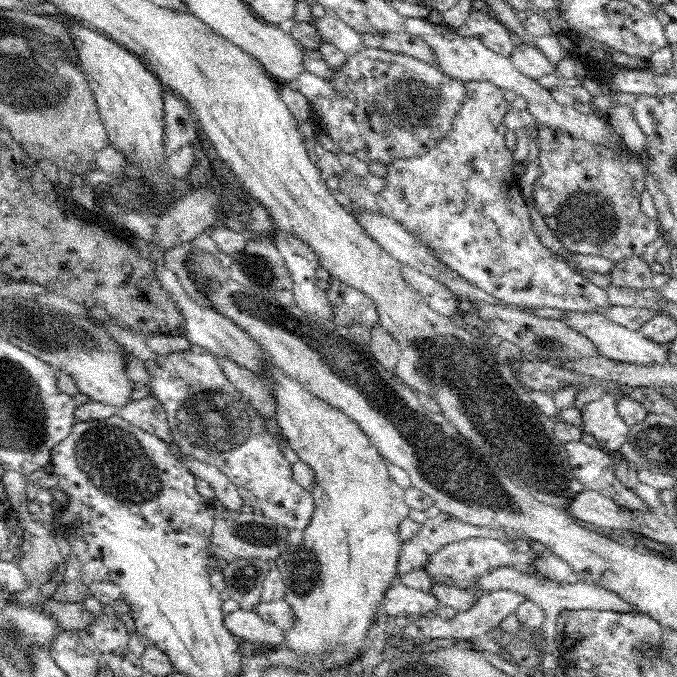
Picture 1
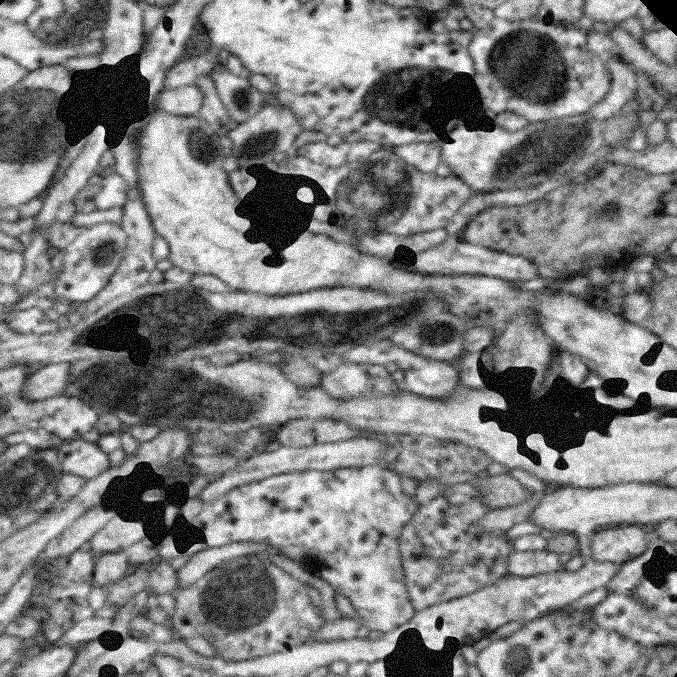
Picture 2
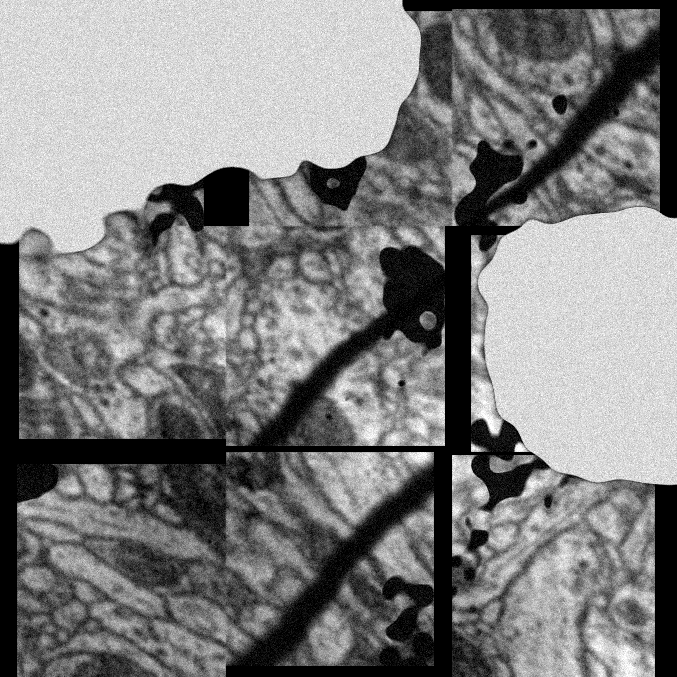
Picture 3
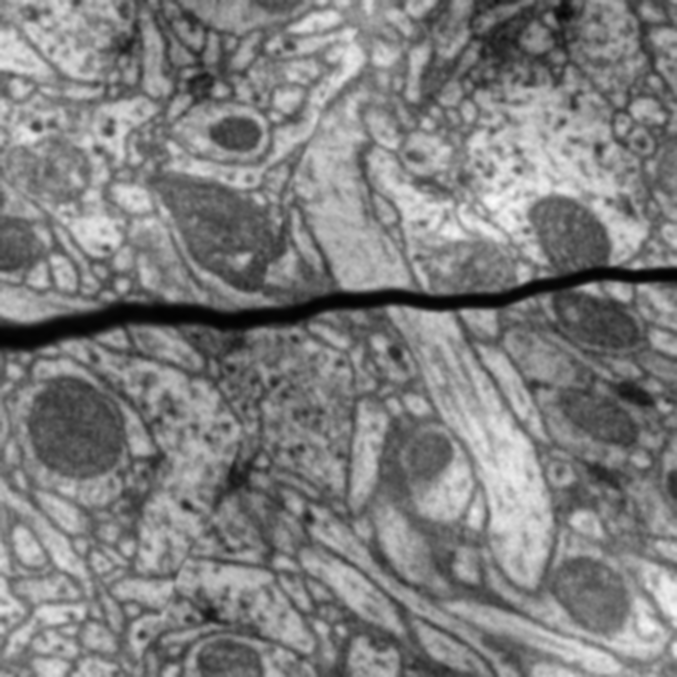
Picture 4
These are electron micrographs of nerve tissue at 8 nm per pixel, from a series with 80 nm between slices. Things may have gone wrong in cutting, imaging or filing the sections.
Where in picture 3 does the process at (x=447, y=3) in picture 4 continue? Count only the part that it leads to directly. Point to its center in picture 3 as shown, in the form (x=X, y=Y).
(x=226, y=268)

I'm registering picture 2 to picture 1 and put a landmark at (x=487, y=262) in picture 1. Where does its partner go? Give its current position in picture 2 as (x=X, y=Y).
(x=282, y=496)

